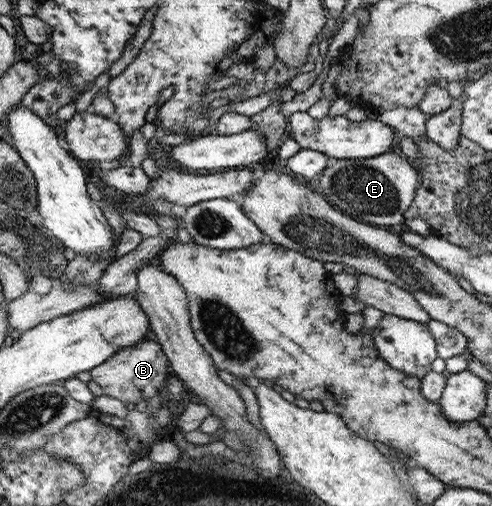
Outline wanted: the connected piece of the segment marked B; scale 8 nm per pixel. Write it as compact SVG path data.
M142 337L138 343L122 348L110 356L106 362L89 371L91 380L102 387L104 395L118 398L124 404L132 402L144 406L146 400L158 395L167 382L169 360L165 351L157 342L148 337Z

